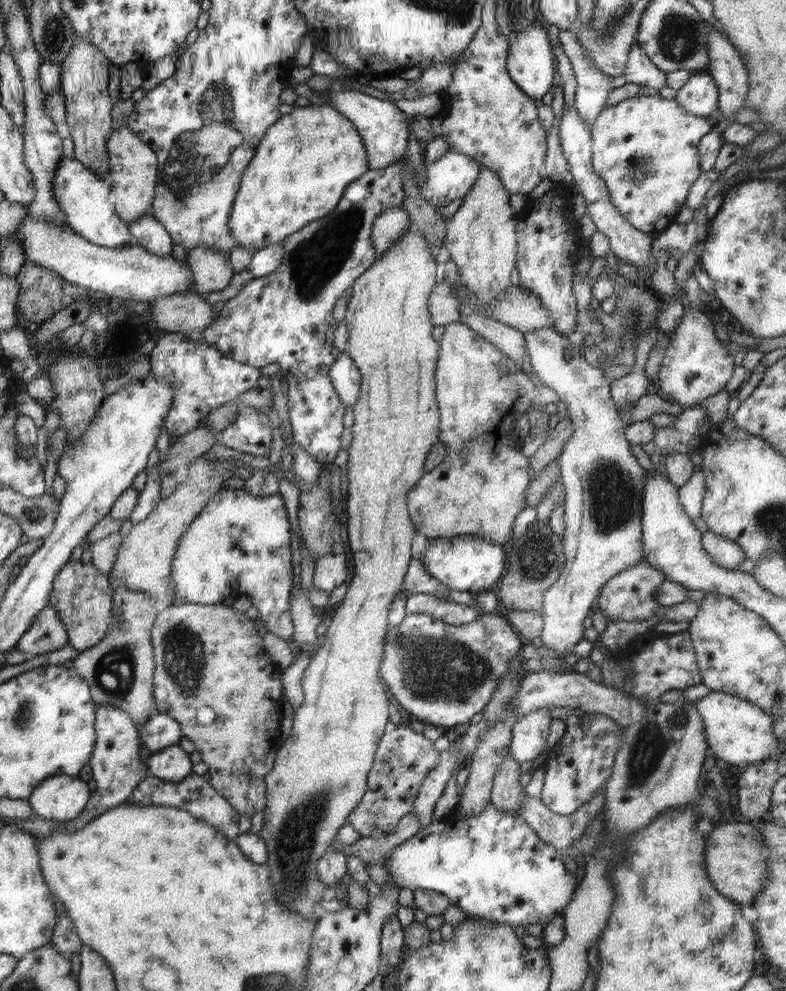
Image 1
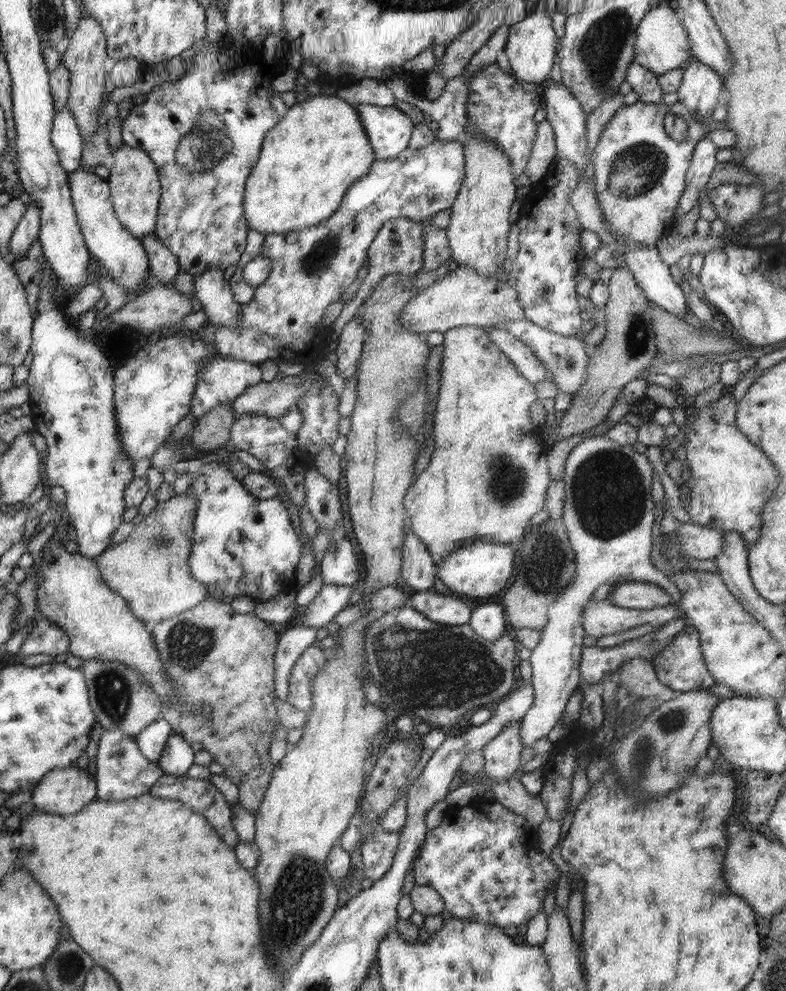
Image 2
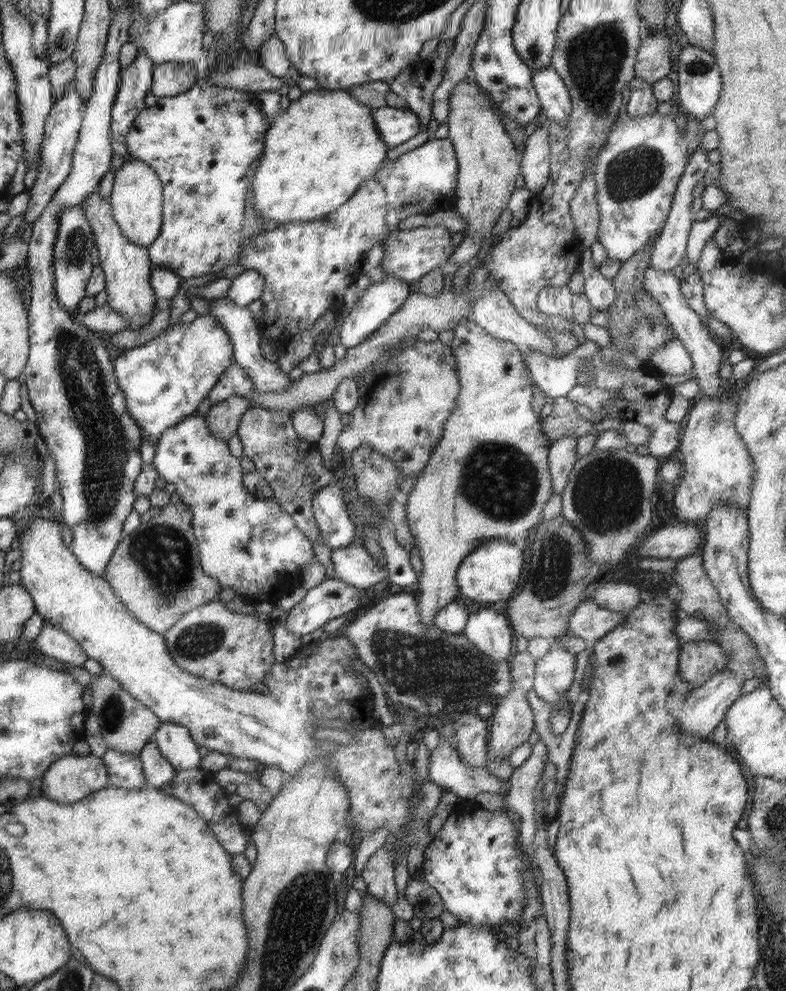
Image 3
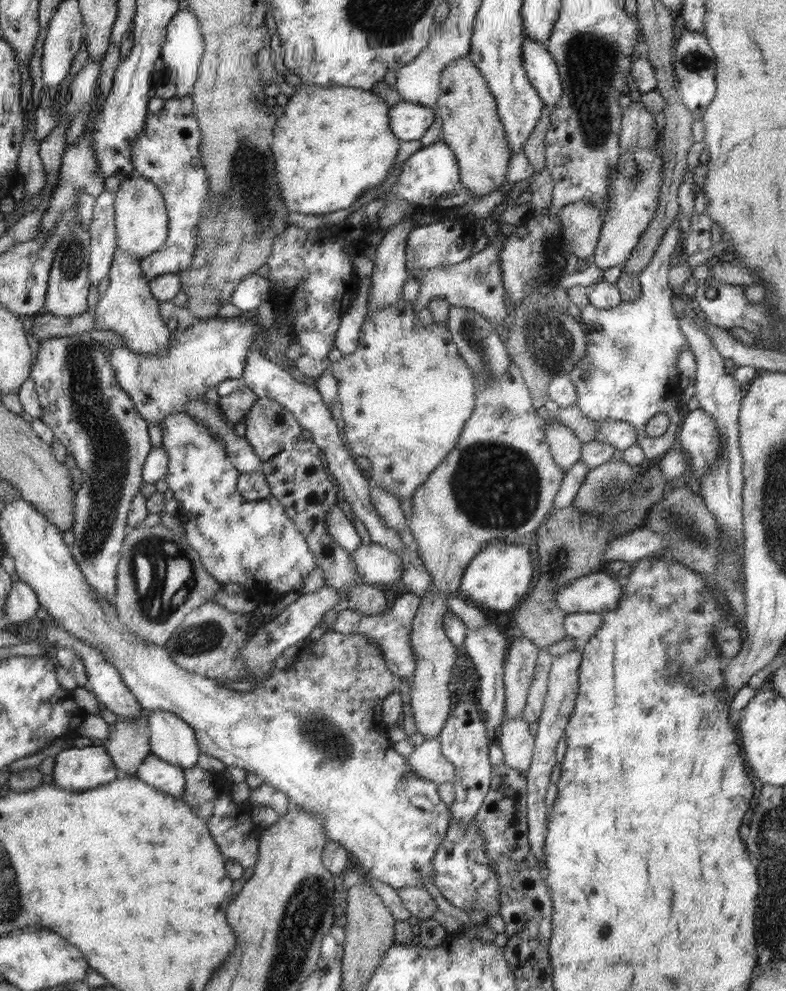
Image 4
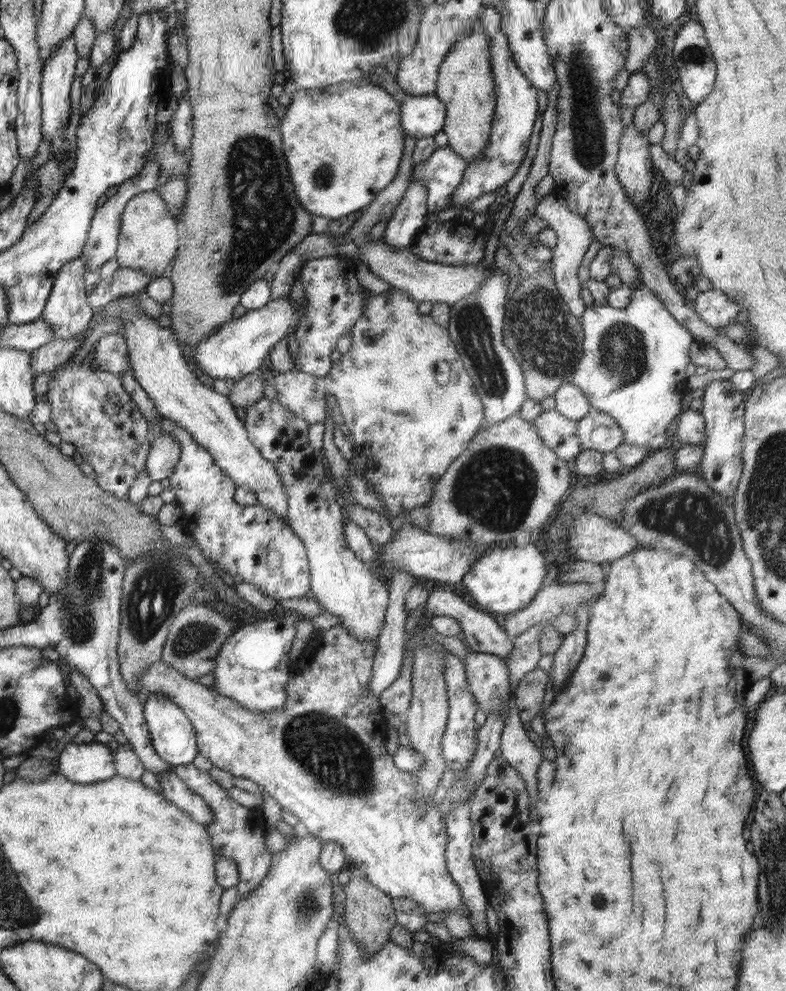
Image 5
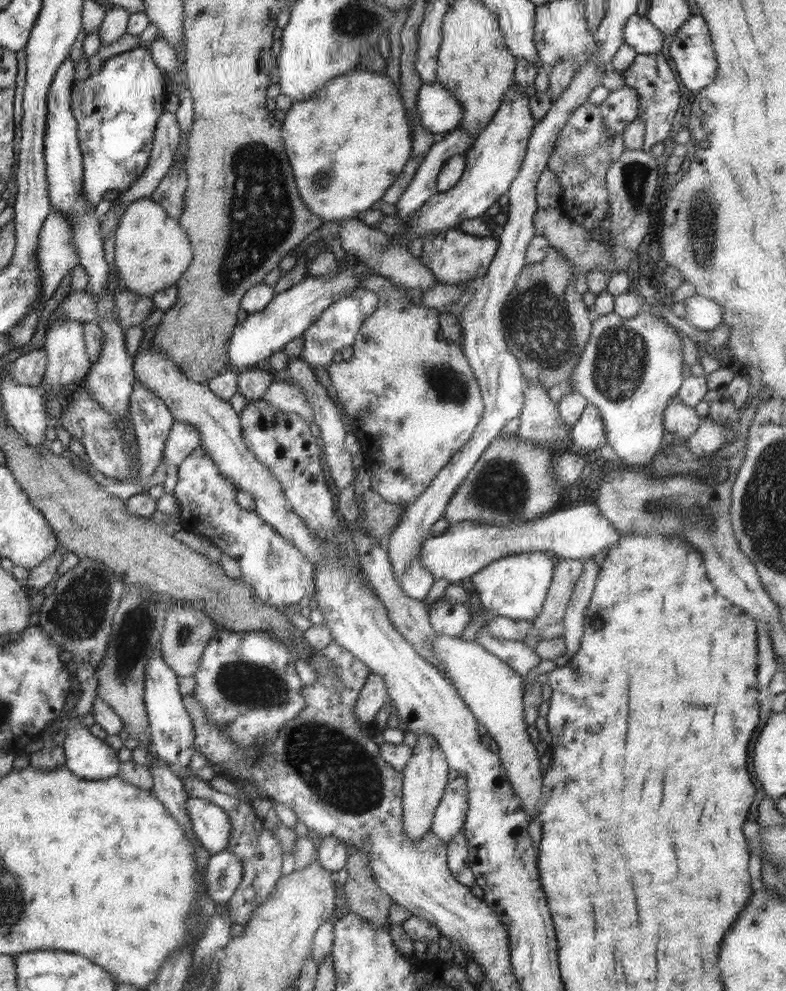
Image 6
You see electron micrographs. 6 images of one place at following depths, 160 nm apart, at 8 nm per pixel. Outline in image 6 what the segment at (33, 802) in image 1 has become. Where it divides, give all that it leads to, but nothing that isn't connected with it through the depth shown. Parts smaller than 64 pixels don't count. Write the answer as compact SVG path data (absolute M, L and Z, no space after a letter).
M74 719L66 729L63 744L67 762L65 767L78 777L86 780L104 780L118 776L118 766L122 762L116 756L116 750L110 748L104 739L98 740Z

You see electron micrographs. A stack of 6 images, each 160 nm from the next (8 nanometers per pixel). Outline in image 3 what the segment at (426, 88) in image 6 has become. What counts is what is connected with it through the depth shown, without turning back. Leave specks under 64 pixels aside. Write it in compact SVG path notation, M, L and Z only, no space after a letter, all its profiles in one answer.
M386 105L372 111L372 118L389 149L403 145L420 132L419 118L408 108L397 109Z

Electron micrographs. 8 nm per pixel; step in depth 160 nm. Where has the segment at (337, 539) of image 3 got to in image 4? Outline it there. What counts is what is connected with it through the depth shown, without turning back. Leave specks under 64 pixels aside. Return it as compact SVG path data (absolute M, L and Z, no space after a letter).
M343 503L332 505L326 513L326 529L328 535L348 552L362 545L360 536L354 527L353 518L345 509Z

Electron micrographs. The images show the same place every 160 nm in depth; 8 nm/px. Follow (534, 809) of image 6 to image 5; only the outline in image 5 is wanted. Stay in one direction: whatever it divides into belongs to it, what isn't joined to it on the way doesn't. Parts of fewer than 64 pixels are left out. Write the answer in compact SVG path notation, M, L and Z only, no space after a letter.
M473 650L463 661L471 693L480 708L488 713L500 713L506 718L513 692L505 659Z

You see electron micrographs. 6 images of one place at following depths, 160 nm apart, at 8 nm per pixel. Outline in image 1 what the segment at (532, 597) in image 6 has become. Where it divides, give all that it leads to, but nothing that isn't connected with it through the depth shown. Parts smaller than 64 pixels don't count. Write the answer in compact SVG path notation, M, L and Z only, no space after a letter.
M474 535L454 536L450 539L428 539L421 561L428 574L450 590L478 593L490 591L506 568L506 554L501 544Z

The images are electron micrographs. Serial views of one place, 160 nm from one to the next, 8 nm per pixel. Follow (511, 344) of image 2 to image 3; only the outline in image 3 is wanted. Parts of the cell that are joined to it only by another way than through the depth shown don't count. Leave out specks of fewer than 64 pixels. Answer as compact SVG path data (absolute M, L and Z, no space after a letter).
M586 339L583 344L560 358L541 352L525 351L523 359L533 384L553 399L566 397L579 381L579 362L599 352L598 344Z

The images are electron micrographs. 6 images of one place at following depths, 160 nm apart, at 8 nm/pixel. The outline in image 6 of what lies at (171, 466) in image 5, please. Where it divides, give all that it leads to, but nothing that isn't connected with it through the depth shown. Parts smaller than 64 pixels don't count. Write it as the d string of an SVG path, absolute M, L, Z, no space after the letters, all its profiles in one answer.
M174 422L165 442L163 461L168 466L179 466L200 447L200 433L190 425Z

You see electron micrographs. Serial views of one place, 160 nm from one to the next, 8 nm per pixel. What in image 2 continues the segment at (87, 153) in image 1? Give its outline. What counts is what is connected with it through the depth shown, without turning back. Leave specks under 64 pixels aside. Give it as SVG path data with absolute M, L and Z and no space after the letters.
M84 14L79 18L76 31L72 35L68 45L62 51L61 64L70 71L70 90L67 107L76 119L83 140L90 140L93 134L99 130L100 108L102 96L106 92L106 40L105 32L94 18Z

